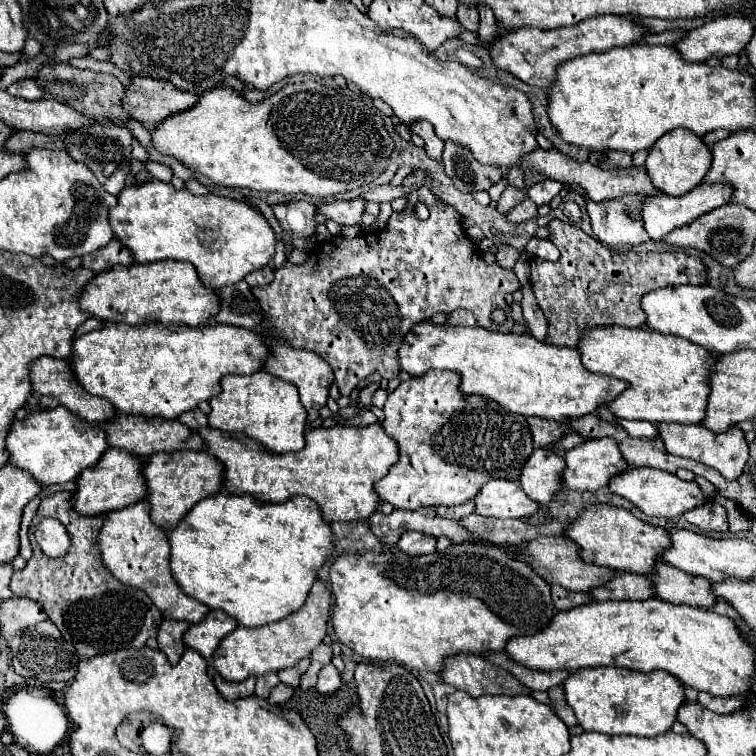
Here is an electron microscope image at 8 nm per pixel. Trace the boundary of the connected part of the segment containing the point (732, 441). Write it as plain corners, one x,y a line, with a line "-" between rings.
659,424
659,436
663,438
669,454
703,462
705,466
719,470
727,480
735,480
743,472
745,462
749,458
747,440
745,440
743,432
735,426
731,426
727,432
715,434
701,424

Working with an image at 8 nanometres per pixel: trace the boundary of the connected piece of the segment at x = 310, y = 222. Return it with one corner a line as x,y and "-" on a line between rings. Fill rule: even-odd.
295,200
295,202
277,204
273,206
273,212
287,234
303,238
315,234
315,206
311,202

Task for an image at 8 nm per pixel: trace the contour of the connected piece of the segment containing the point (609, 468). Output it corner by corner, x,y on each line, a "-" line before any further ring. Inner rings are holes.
585,440
581,446
565,454
565,470
561,484
571,490
599,490
609,478
627,470
629,464
621,456
615,440

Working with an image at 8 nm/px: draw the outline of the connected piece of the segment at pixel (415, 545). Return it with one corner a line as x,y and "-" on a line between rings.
407,532
407,534
401,536
401,540
399,540
397,546
405,554
423,556
423,554
435,552
435,544
437,544
437,538
433,538
429,534
423,534
423,532

